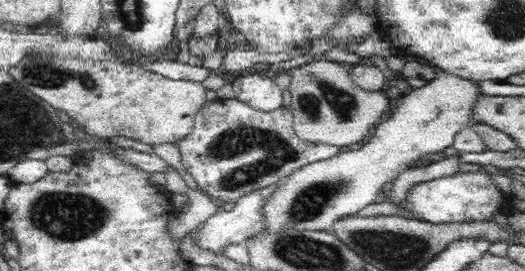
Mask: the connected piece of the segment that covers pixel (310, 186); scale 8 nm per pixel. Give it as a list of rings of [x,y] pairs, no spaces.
[[[435,69],[435,77],[430,79],[426,85],[414,88],[411,93],[405,95],[395,110],[389,112],[388,119],[375,125],[374,136],[360,149],[345,149],[333,158],[301,167],[301,170],[297,170],[285,178],[266,206],[267,227],[264,232],[276,231],[279,233],[279,231],[287,231],[287,229],[327,232],[331,230],[336,221],[353,216],[368,205],[375,203],[384,184],[393,183],[402,169],[412,167],[422,158],[423,154],[443,152],[445,149],[451,148],[454,136],[472,122],[473,107],[477,105],[477,101],[483,95],[477,80],[461,78],[461,76]]]

